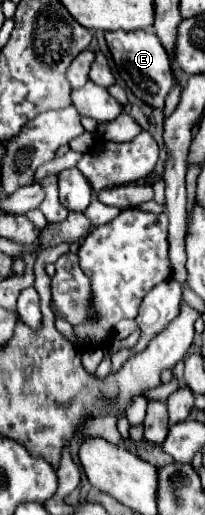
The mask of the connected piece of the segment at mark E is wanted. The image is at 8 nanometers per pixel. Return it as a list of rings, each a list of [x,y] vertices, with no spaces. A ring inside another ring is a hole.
[[[144,30],[144,32],[106,32],[104,38],[106,38],[110,54],[112,54],[116,68],[118,68],[120,76],[124,78],[126,86],[142,102],[146,102],[154,108],[162,108],[166,94],[174,86],[174,76],[172,76],[170,58],[168,58],[164,46],[160,44],[158,36],[152,30]]]

